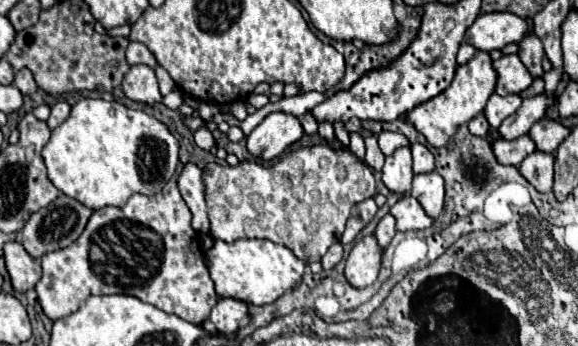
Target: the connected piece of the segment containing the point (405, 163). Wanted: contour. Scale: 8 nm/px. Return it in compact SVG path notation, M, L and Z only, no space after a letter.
M399 147L391 157L385 159L383 165L383 183L393 193L409 193L411 181L413 181L413 169L411 169L411 151L409 147Z

